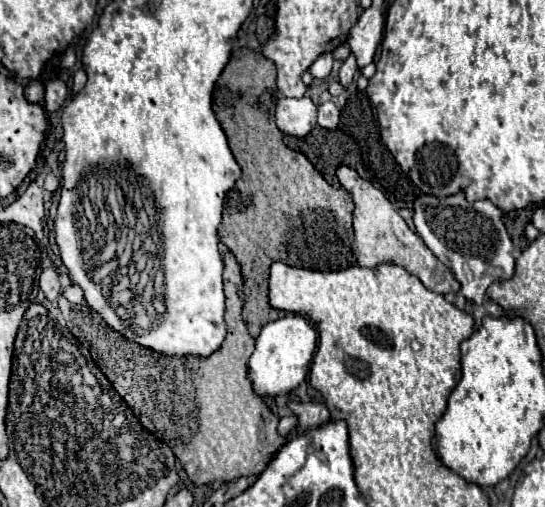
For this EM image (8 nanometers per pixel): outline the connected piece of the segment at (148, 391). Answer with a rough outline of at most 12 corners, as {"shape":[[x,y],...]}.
{"shape":[[240,265],[228,333],[166,357],[86,303],[58,307],[140,423],[196,485],[262,473],[286,443],[254,395]]}

